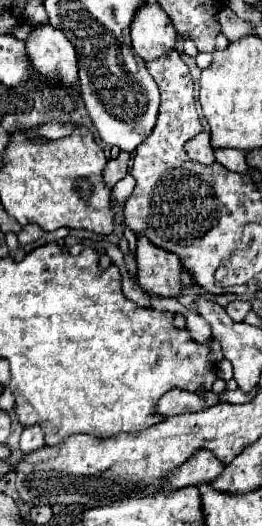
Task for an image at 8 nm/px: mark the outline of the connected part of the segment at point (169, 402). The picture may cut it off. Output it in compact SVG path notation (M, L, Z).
M172 389L158 401L156 411L160 411L162 417L172 417L172 415L184 415L184 413L202 411L206 407L212 407L218 401L220 401L218 395L212 393L212 391L208 391L206 399L202 399L196 393L182 391L182 389Z

